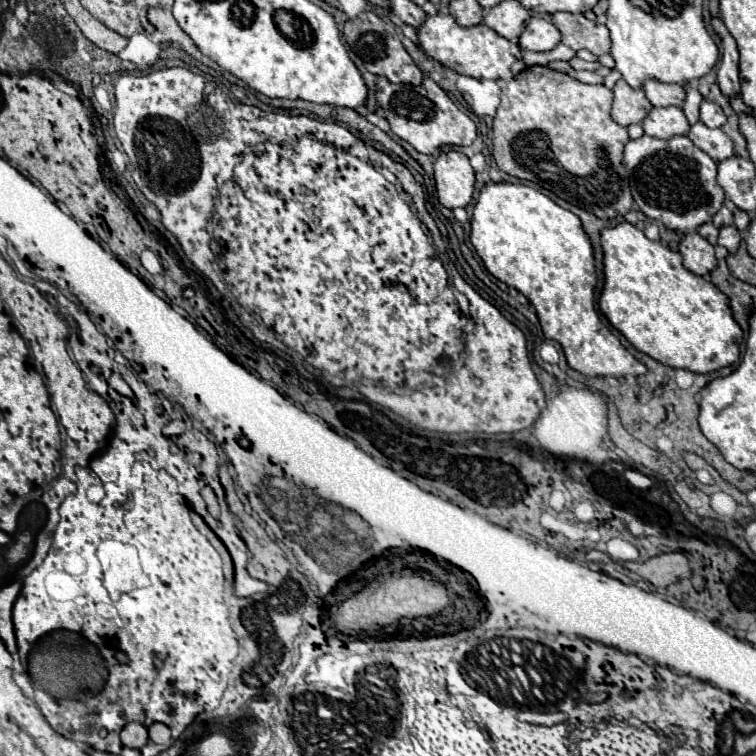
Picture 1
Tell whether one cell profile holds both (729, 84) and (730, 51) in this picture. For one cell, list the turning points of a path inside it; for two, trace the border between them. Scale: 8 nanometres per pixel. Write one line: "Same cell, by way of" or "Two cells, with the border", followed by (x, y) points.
Same cell, by way of (723, 80), (726, 55)

